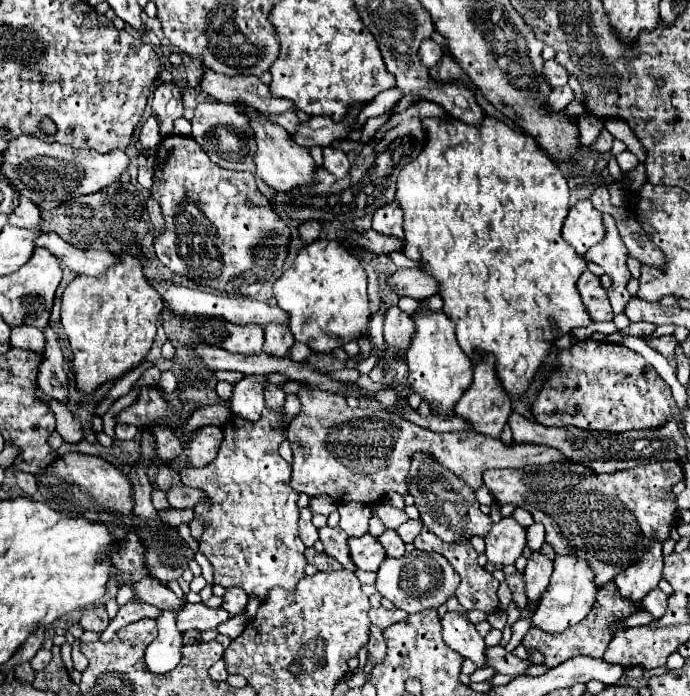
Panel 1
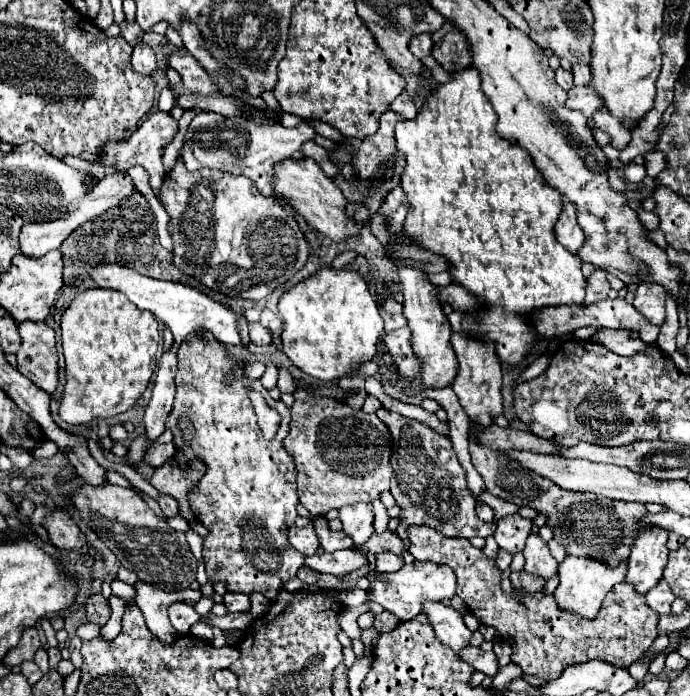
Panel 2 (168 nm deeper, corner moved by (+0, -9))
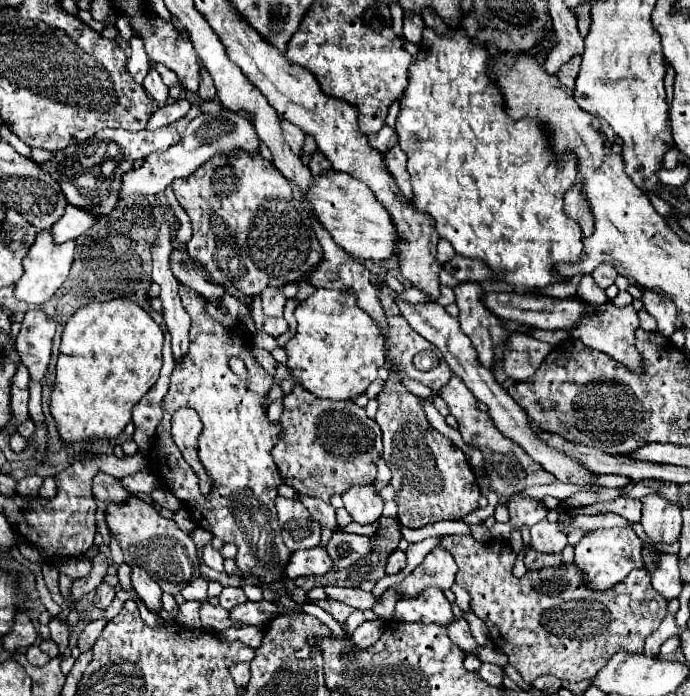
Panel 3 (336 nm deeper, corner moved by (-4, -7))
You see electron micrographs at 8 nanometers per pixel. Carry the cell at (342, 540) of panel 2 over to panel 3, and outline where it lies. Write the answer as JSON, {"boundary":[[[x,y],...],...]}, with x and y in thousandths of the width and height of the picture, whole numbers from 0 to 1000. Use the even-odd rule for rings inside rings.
{"boundary":[[[435,710],[435,721],[452,736],[452,741],[455,741],[467,756],[475,756],[478,761],[484,761],[484,756],[487,756],[487,739],[484,739],[481,724],[467,721],[467,718],[458,718],[458,716],[438,713],[438,710]]]}

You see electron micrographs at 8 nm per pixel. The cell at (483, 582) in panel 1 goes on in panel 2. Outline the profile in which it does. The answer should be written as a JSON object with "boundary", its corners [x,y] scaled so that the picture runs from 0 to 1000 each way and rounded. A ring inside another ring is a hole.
{"boundary":[[[591,756],[588,767],[594,776],[594,796],[603,805],[646,810],[658,819],[664,830],[661,853],[672,862],[678,879],[699,897],[719,899],[722,911],[745,931],[742,951],[748,951],[759,968],[783,977],[806,977],[820,957],[852,948],[872,948],[893,960],[910,960],[954,914],[954,882],[939,876],[933,856],[922,853],[907,836],[893,839],[881,851],[864,891],[846,894],[846,888],[823,888],[823,882],[812,882],[800,856],[788,856],[786,851],[762,859],[754,848],[745,848],[751,862],[730,856],[725,845],[725,819],[699,790],[687,787],[672,773],[643,773],[620,756]]]}

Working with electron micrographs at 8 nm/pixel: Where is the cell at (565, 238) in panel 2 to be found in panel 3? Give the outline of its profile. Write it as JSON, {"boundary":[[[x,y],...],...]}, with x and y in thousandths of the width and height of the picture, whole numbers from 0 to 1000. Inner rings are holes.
{"boundary":[[[835,261],[826,276],[817,284],[817,302],[823,305],[823,310],[832,310],[832,316],[841,322],[843,336],[855,339],[861,333],[861,310],[849,293],[849,284],[843,279],[843,264]]]}

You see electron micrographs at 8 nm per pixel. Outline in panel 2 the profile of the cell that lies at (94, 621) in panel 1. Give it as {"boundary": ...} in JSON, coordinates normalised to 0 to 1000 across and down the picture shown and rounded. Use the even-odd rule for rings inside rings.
{"boundary":[[[136,853],[125,865],[125,891],[142,899],[151,899],[159,888],[159,868],[148,853]]]}

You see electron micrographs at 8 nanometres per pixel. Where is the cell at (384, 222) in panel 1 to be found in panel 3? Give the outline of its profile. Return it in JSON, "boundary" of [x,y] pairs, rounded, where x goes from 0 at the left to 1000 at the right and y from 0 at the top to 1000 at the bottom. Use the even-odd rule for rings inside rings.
{"boundary":[[[577,204],[559,218],[557,233],[562,236],[562,244],[568,247],[571,259],[580,264],[580,273],[588,284],[597,282],[597,270],[594,270],[594,253],[588,244],[588,221],[583,218],[583,213],[577,210]]]}

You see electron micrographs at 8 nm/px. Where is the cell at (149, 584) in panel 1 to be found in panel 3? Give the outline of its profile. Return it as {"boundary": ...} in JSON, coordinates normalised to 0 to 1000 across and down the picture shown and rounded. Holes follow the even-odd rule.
{"boundary":[[[293,868],[290,874],[290,888],[293,888],[293,899],[296,902],[307,902],[307,905],[330,905],[330,902],[348,902],[354,897],[342,897],[336,888],[333,888],[333,879],[319,874],[319,871],[307,871],[307,868]]]}

